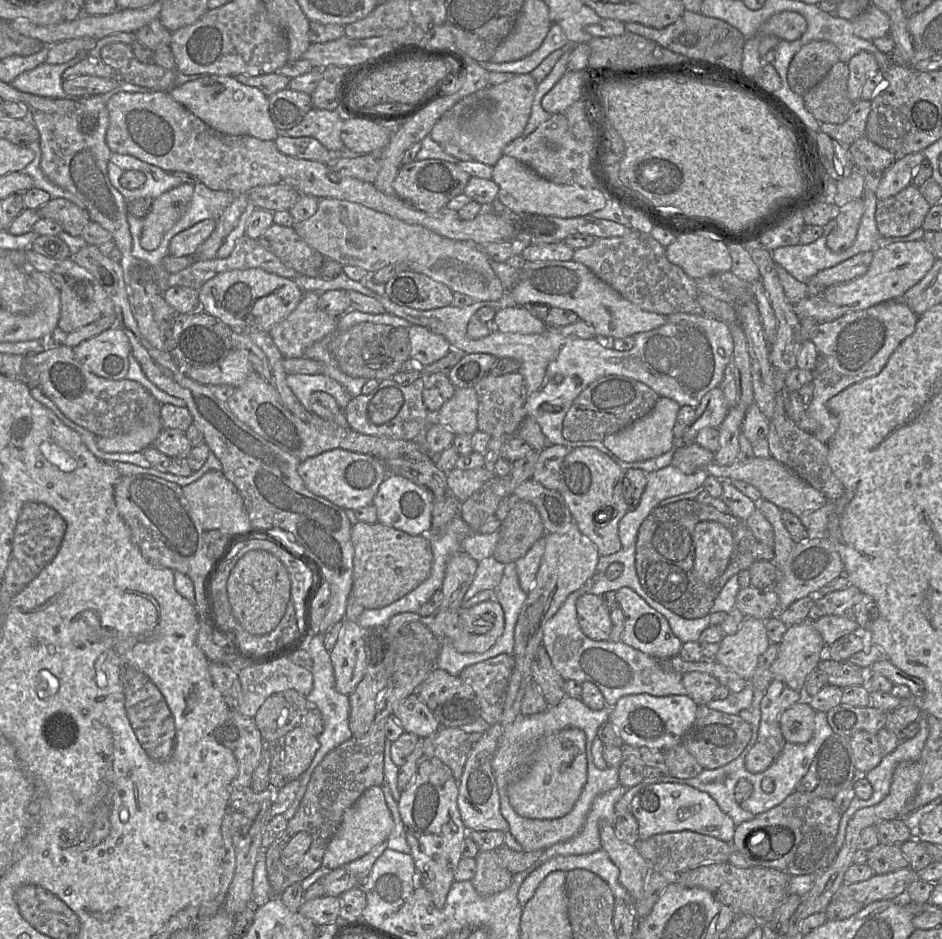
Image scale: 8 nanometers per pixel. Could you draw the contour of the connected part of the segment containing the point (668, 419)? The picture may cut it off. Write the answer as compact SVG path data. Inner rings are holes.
M659 397L653 410L623 430L607 436L602 443L624 462L642 462L669 451L674 444L673 427L680 405L667 397Z

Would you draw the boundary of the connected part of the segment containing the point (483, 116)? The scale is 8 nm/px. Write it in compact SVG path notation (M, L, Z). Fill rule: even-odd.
M531 74L515 75L507 82L490 85L485 90L480 90L483 91L483 105L475 106L470 118L465 118L464 114L476 104L474 95L464 99L444 114L433 126L429 135L438 144L458 145L473 160L494 166L504 155L504 148L522 136L530 117L537 86L538 83Z

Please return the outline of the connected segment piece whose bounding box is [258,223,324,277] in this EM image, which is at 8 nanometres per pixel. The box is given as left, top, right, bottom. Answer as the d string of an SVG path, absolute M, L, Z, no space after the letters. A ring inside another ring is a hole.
M272 224L258 239L283 264L299 274L319 277L324 256L310 247L294 227Z

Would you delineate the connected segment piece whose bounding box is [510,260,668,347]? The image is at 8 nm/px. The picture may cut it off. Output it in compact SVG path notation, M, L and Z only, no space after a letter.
M574 260L527 262L510 295L518 306L542 303L575 312L579 319L594 327L596 338L605 340L605 343L611 341L611 347L614 339L661 327L668 317L639 308L598 278L587 266Z

